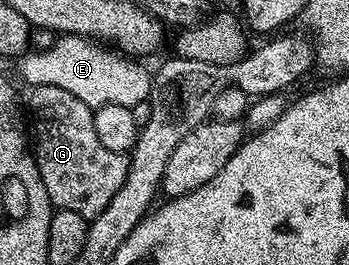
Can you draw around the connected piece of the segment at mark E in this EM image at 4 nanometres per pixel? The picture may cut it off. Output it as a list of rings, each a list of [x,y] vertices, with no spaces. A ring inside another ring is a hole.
[[[61,34],[56,40],[58,41],[53,47],[48,47],[45,51],[29,50],[19,60],[20,75],[28,82],[29,88],[38,85],[58,85],[58,89],[74,93],[78,101],[93,109],[111,103],[132,108],[149,98],[148,94],[151,93],[152,87],[154,88],[154,79],[150,71],[148,75],[146,68],[136,64],[139,62],[102,51],[97,42],[81,35]]]

